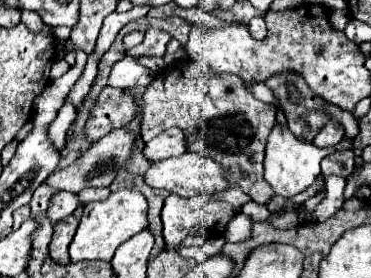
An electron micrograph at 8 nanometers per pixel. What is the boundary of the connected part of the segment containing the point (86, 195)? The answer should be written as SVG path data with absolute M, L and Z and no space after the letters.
M86 189L78 193L80 203L92 203L92 201L104 201L110 195L110 189Z

